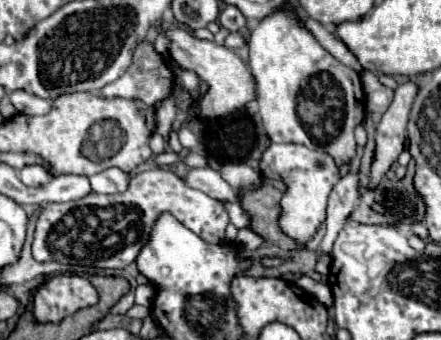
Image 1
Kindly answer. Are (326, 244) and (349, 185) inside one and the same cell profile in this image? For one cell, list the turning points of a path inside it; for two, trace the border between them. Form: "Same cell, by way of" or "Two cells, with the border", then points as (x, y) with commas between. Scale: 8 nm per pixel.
Same cell, by way of (331, 234), (348, 207)

